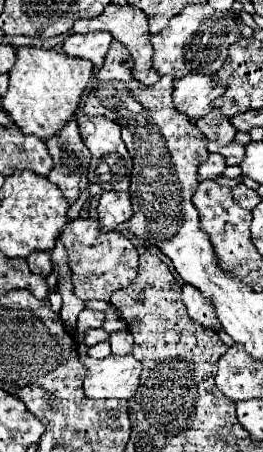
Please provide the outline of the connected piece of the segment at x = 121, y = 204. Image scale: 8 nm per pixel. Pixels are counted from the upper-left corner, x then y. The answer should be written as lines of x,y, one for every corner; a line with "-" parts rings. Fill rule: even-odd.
107,191
97,205
97,219
103,231
113,231
115,225
131,217
131,201
127,191

